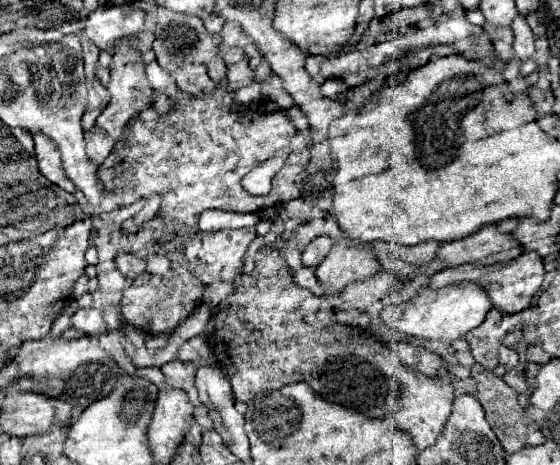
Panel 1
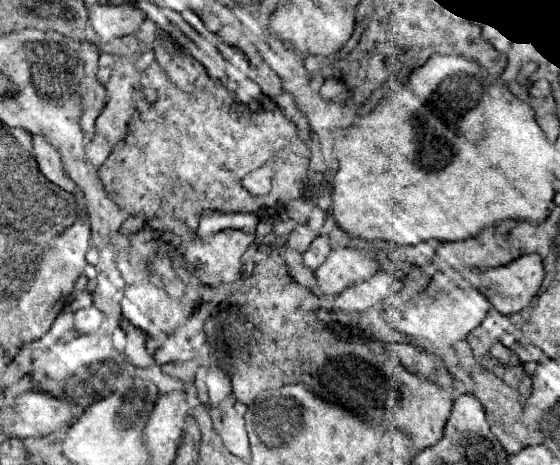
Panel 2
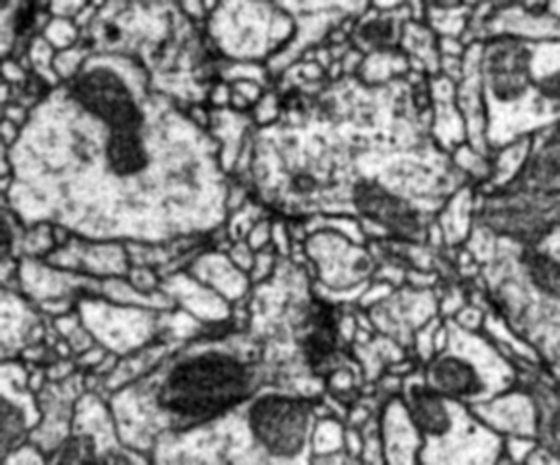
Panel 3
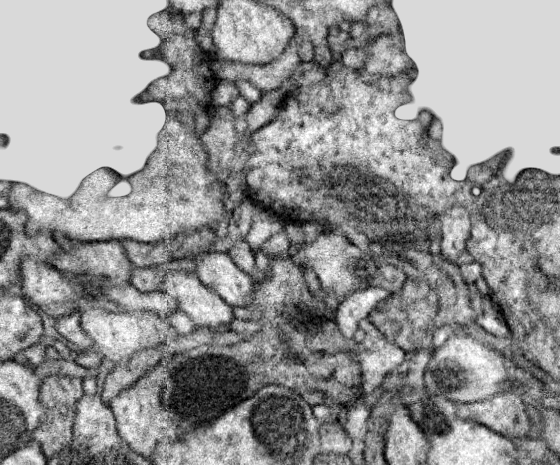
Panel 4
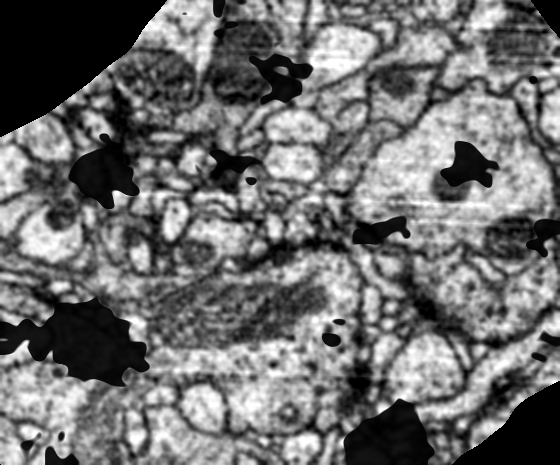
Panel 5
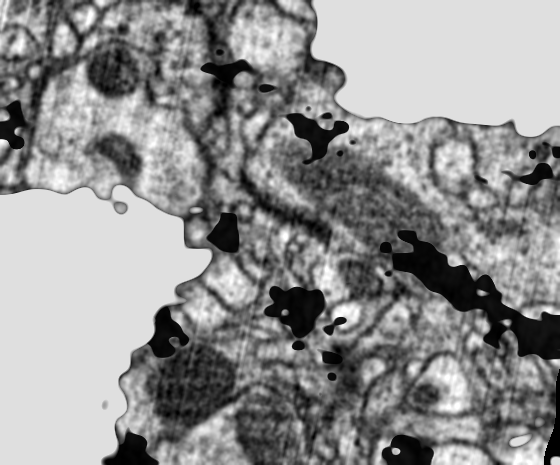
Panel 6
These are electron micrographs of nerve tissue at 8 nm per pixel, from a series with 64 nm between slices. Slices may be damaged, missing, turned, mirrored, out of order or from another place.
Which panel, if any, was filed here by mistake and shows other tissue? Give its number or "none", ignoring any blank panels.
none

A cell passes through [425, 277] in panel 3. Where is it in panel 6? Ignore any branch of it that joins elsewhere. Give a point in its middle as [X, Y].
[393, 324]

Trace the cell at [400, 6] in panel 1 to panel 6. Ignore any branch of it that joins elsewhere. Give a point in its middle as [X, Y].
[179, 37]

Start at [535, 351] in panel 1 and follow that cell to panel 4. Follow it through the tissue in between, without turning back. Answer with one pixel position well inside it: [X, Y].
[37, 354]

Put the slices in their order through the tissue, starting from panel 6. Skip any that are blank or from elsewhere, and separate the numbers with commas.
6, 5, 4, 3, 2, 1

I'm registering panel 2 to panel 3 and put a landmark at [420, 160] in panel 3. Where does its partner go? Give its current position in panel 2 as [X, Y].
[139, 160]

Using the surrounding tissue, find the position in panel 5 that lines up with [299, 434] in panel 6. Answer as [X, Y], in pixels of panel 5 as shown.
[131, 95]

